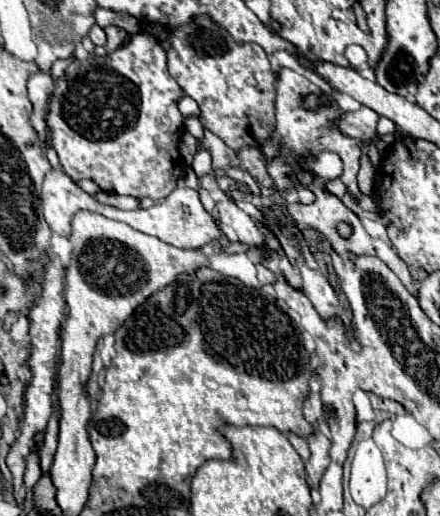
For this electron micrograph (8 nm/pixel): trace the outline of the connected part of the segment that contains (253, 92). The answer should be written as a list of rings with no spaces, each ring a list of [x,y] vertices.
[[[194,19],[170,33],[172,49],[168,55],[168,71],[200,107],[200,123],[222,137],[228,147],[238,151],[244,145],[260,145],[276,125],[274,119],[274,81],[268,55],[256,43],[238,45],[228,31],[216,27],[212,19]]]

